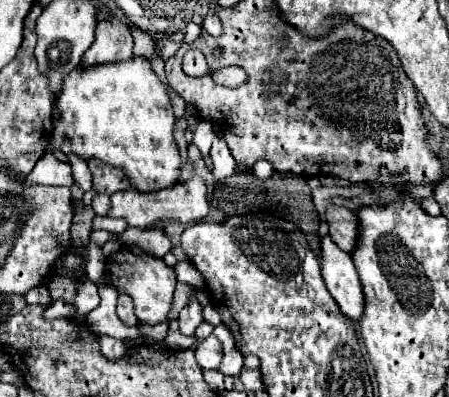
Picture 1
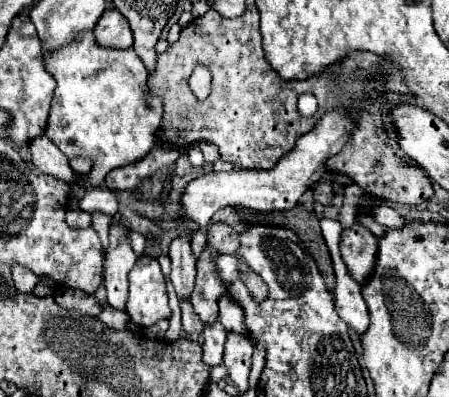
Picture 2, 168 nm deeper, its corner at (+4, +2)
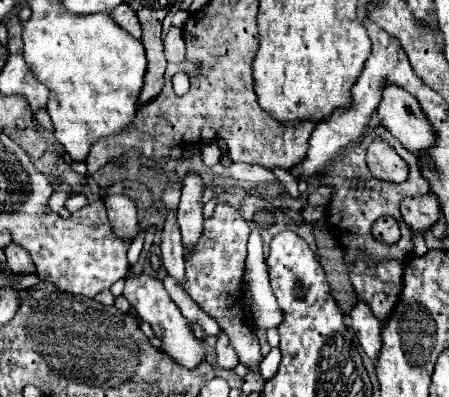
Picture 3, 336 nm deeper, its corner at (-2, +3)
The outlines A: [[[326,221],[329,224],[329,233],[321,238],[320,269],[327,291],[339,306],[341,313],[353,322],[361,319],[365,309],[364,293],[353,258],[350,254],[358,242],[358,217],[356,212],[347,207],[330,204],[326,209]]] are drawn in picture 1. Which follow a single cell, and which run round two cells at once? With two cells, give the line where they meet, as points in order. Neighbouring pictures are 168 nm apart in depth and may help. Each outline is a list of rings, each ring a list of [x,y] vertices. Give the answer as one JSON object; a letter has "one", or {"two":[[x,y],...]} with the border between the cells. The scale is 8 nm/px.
{"A":{"two":[[328,233],[330,238],[342,250],[350,253]]}}

